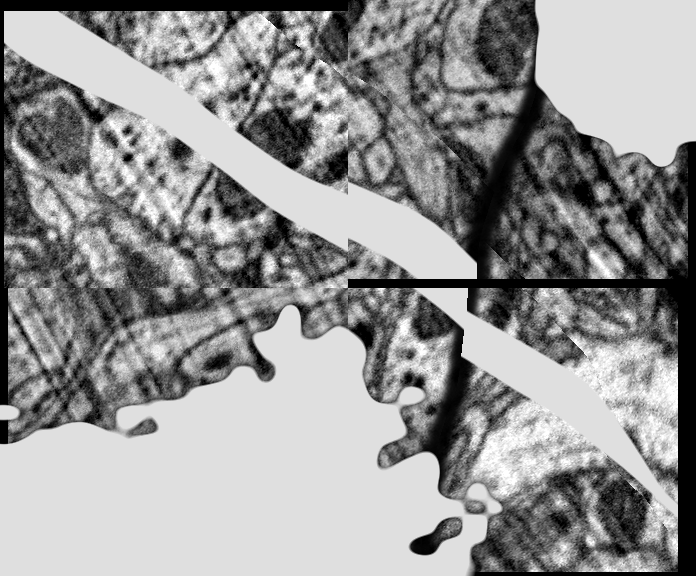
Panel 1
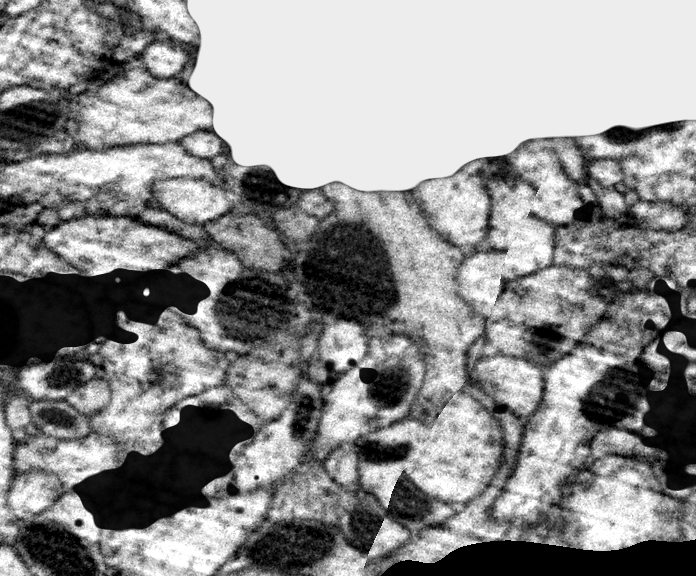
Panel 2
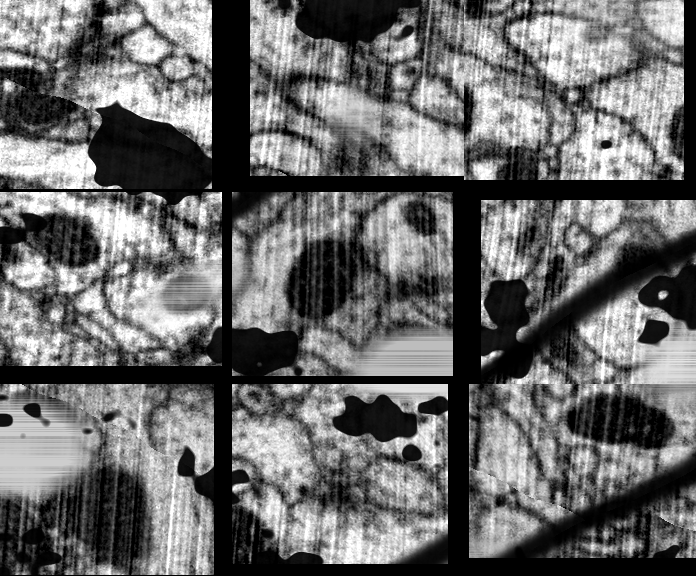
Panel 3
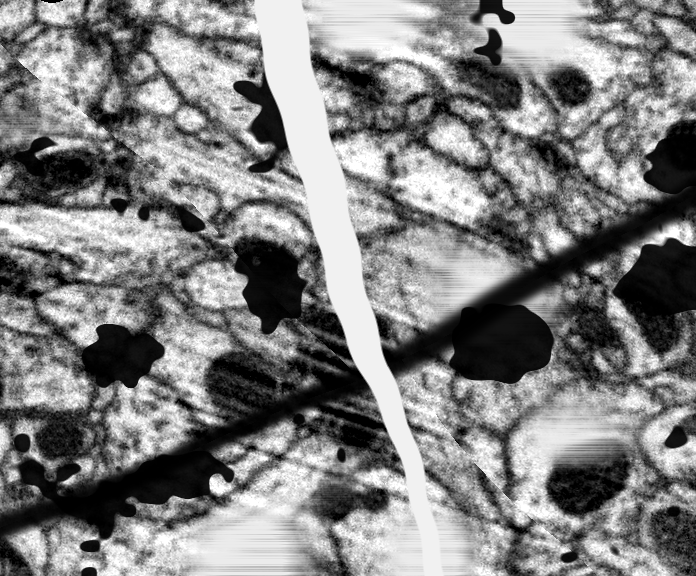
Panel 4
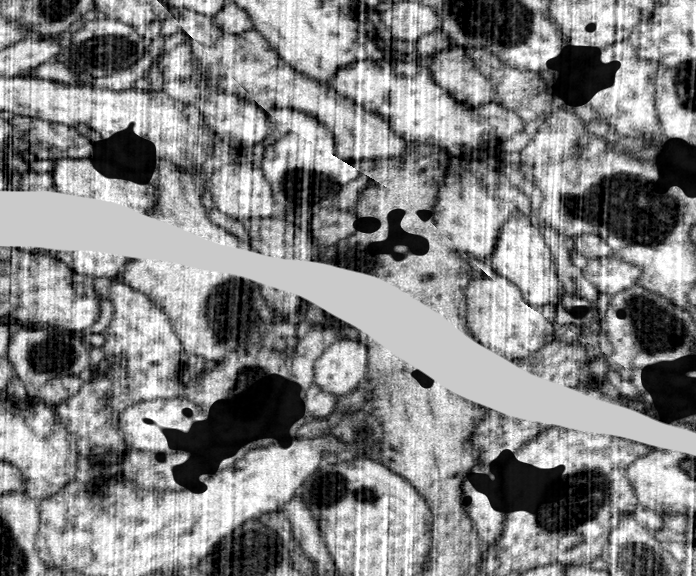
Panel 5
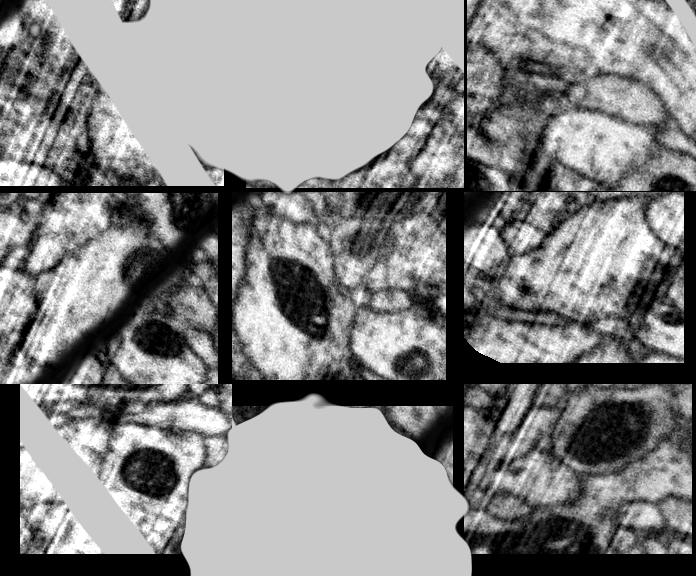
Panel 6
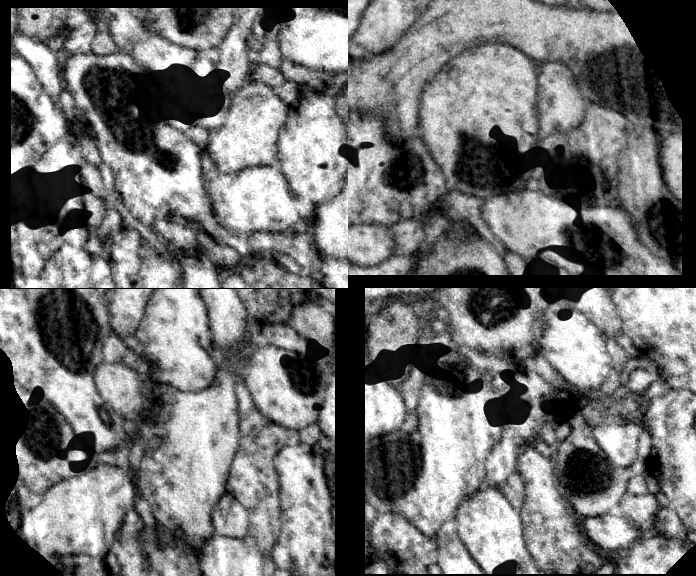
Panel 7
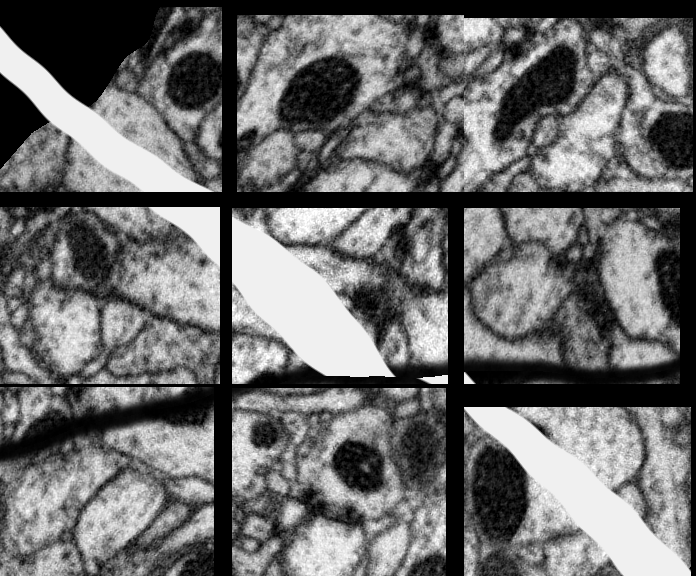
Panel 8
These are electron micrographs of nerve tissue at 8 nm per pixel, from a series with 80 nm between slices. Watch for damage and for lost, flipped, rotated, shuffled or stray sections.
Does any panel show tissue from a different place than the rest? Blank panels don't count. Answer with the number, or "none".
1

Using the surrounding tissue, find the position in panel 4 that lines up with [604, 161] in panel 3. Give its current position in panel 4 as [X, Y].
[146, 425]

